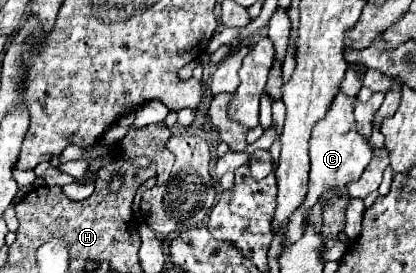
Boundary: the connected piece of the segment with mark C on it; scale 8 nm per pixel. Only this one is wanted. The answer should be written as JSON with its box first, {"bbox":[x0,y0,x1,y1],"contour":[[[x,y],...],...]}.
{"bbox":[287,93,373,255],"contour":[[[339,93],[335,97],[331,109],[327,111],[327,115],[313,127],[313,135],[309,139],[309,157],[311,157],[309,191],[303,201],[303,207],[299,207],[299,209],[295,209],[295,213],[291,213],[291,219],[287,225],[287,243],[299,241],[299,235],[303,235],[303,225],[309,217],[309,209],[321,199],[321,205],[323,205],[323,251],[319,255],[325,253],[325,249],[327,249],[325,243],[329,239],[337,239],[337,235],[345,229],[345,211],[347,211],[347,203],[351,199],[347,195],[347,183],[359,179],[359,175],[369,165],[371,155],[373,155],[369,141],[365,137],[361,137],[355,129],[353,105],[355,105],[353,97]]]}

